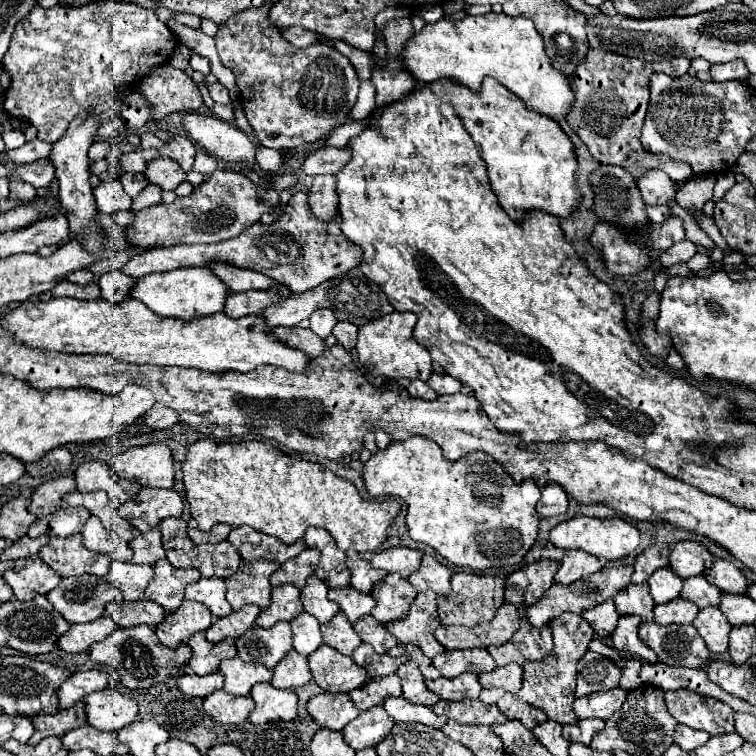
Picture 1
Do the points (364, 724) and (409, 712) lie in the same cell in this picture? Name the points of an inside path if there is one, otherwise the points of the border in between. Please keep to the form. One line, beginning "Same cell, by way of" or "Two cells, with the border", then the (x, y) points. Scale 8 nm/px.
Two cells, with the border (381, 705), (395, 723)

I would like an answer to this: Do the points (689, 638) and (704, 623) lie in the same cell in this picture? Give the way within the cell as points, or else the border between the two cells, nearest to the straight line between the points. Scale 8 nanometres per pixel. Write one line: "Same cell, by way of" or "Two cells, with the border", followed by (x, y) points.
Two cells, with the border (692, 624), (698, 631), (698, 634), (704, 639), (708, 648), (713, 651), (715, 657)

